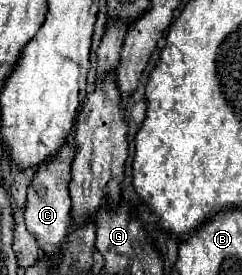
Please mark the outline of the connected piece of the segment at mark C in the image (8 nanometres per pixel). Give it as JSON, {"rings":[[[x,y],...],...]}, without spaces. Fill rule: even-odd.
{"rings":[[[66,142],[56,154],[52,154],[50,158],[46,158],[44,162],[38,164],[36,174],[28,186],[24,222],[26,222],[26,228],[32,234],[36,234],[38,246],[42,250],[48,250],[48,254],[52,254],[52,250],[56,250],[56,246],[60,246],[60,242],[64,242],[64,238],[68,234],[70,208],[72,208],[68,184],[70,184],[70,162],[72,160],[74,160],[74,146],[70,142]]]}

